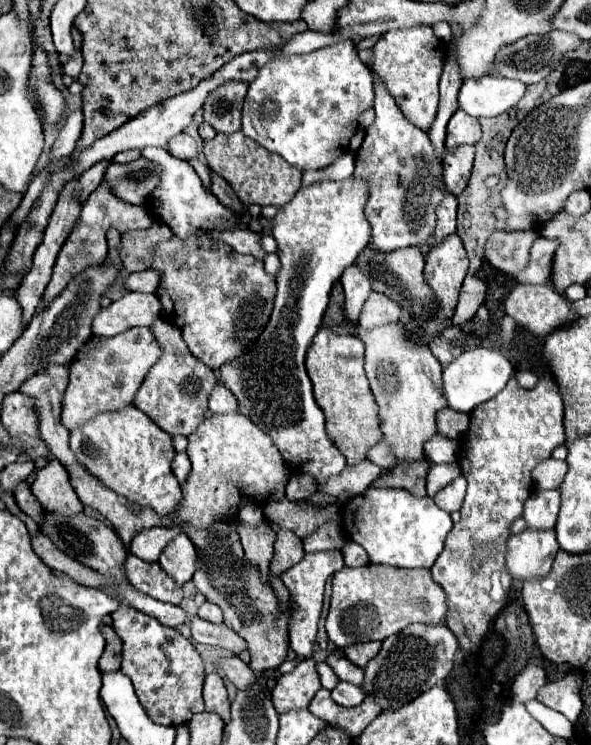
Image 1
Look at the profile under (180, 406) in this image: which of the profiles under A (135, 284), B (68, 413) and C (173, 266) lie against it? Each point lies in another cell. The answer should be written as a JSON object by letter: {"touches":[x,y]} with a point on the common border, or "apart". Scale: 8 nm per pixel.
{"A":"apart","B":{"touches":[153,365]},"C":{"touches":[187,345]}}

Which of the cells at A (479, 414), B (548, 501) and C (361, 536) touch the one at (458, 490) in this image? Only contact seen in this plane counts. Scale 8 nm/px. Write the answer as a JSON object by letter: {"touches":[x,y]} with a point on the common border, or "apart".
{"A":{"touches":[466,490]},"B":"apart","C":{"touches":[440,506]}}

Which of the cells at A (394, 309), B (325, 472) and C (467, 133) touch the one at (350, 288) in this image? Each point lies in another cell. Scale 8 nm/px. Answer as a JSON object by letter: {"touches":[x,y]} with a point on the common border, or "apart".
{"A":{"touches":[362,308]},"B":{"touches":[345,269]},"C":"apart"}

